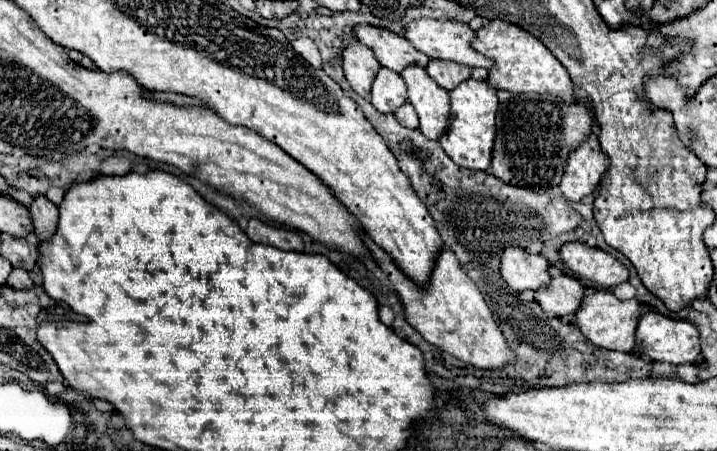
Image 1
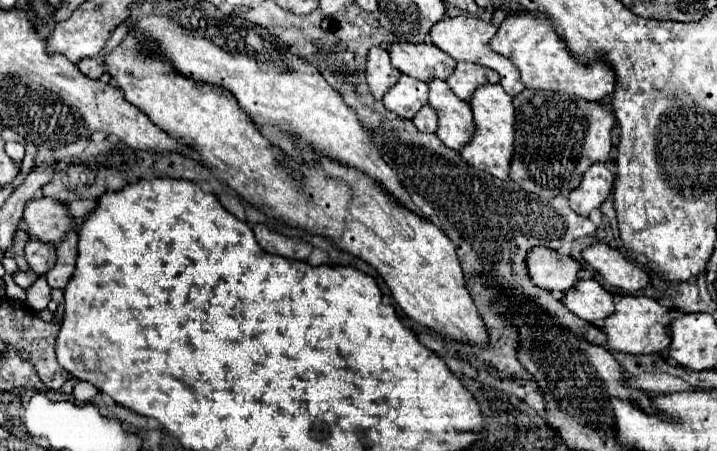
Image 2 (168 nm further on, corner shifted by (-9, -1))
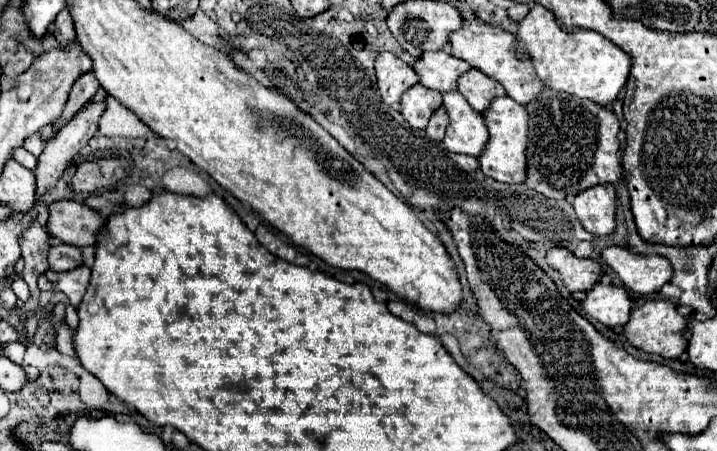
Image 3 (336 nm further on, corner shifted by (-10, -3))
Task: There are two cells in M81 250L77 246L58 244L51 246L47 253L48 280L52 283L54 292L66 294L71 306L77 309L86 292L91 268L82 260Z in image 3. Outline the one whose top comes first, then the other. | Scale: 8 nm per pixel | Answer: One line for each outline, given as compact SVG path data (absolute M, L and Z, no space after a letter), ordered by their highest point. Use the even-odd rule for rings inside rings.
M58 244L51 246L47 253L48 269L54 272L67 272L82 265L81 250L77 246Z
M82 263L81 266L67 270L67 272L46 272L46 276L54 286L54 292L66 294L70 305L77 309L86 292L91 277L91 268Z

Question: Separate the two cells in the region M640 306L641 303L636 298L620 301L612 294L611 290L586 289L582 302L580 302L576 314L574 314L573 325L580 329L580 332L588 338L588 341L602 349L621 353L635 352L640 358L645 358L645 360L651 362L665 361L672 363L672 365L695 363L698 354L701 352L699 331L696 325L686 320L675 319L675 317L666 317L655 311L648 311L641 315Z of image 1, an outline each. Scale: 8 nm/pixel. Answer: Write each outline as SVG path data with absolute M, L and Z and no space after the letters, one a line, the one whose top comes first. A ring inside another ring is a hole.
M586 289L582 302L574 314L573 325L578 327L596 347L631 353L635 349L635 332L641 317L640 306L641 303L636 298L620 301L611 290Z
M655 311L641 315L635 332L635 354L651 362L666 362L672 365L695 363L701 352L699 331L692 322L666 317Z

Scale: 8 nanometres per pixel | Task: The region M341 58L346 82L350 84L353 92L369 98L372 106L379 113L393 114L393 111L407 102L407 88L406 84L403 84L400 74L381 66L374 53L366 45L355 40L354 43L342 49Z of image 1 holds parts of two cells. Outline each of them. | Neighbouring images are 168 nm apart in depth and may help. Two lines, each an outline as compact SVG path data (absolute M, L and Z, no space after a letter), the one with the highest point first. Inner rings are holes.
M355 40L342 49L341 58L346 82L350 84L353 92L369 98L375 74L381 66L374 53L366 45Z
M380 66L375 74L369 100L379 113L393 114L393 111L407 102L407 88L397 71Z

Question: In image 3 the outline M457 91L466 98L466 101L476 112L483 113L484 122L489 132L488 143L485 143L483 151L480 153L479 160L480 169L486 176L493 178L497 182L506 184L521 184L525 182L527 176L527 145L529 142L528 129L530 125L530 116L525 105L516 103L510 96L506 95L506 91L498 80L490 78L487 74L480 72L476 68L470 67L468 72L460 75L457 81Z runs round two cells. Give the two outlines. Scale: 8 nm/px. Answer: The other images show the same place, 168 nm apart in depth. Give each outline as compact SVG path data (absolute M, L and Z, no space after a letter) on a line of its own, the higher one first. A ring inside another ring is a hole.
M472 67L458 77L457 91L478 113L486 111L493 98L506 95L504 87L498 80Z
M510 96L493 98L489 108L483 112L484 122L489 132L488 143L485 143L480 153L480 169L486 176L497 182L506 184L521 184L527 176L527 145L530 116L525 105L516 103Z

